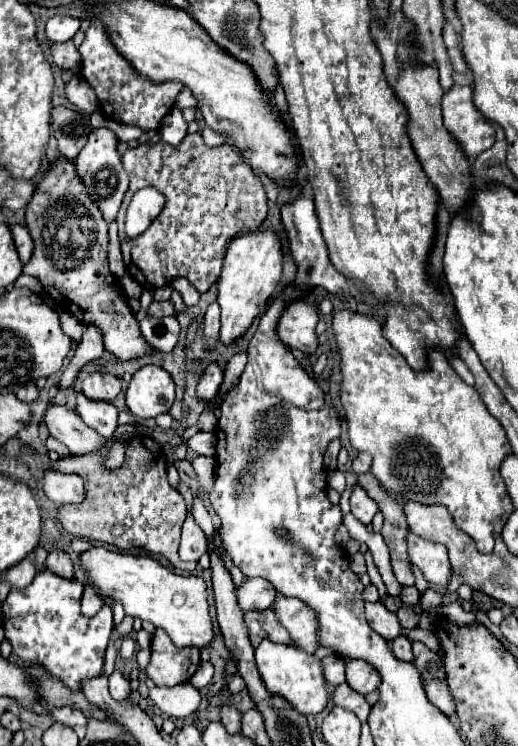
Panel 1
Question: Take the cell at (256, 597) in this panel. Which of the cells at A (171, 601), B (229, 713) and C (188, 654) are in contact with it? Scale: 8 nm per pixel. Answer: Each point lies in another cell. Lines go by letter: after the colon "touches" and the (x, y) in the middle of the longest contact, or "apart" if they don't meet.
A: apart
B: apart
C: apart

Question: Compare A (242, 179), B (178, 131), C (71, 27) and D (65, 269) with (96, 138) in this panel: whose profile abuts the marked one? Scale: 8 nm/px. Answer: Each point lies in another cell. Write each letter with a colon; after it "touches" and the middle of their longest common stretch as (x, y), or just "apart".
A: touches (127, 188)
B: apart
C: apart
D: touches (89, 194)

